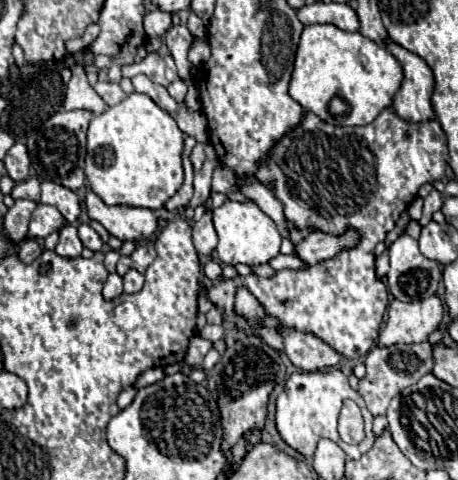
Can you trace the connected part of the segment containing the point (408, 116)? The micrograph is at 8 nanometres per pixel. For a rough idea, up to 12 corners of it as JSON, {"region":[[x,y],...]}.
{"region":[[387,42],[403,66],[393,110],[405,122],[435,120],[435,78],[417,54]]}

